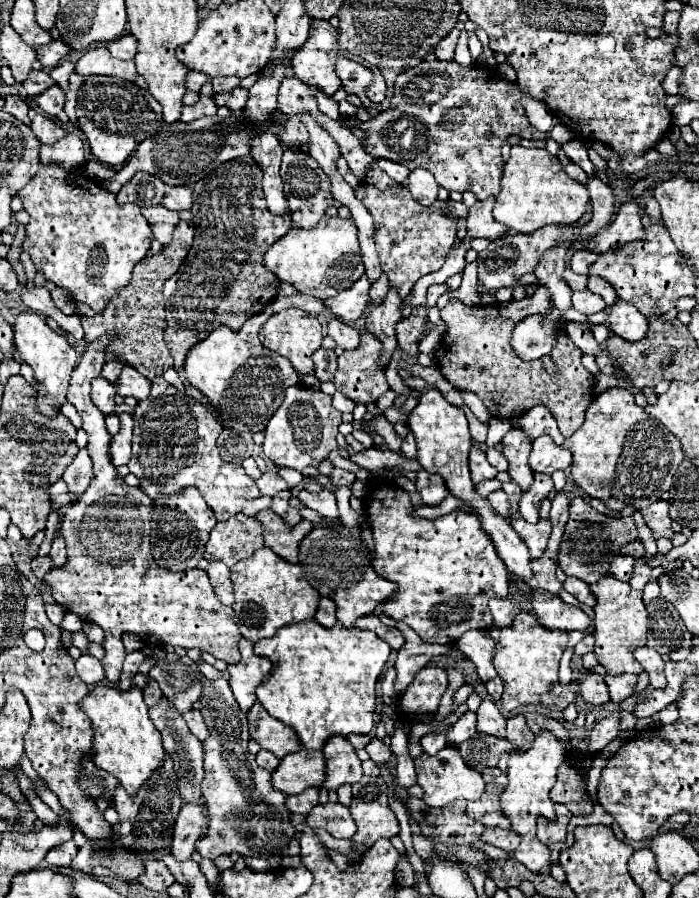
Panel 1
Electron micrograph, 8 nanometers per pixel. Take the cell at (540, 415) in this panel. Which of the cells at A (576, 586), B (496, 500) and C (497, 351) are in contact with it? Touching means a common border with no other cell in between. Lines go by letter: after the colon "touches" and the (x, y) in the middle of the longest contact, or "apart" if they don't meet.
A: apart
B: apart
C: touches (551, 414)

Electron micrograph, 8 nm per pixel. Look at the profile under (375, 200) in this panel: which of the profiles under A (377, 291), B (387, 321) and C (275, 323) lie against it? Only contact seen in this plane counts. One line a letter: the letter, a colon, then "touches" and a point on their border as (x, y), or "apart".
A: touches (387, 278)
B: touches (397, 292)
C: apart

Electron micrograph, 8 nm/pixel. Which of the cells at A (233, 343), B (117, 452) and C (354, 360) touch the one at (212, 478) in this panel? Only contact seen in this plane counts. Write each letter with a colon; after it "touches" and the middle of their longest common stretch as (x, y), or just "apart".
A: touches (219, 422)
B: touches (132, 439)
C: apart

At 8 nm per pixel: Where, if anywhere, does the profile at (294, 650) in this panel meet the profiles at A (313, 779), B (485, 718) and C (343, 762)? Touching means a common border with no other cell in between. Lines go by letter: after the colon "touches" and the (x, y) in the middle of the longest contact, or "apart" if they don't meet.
A: touches (312, 749)
B: apart
C: touches (332, 736)

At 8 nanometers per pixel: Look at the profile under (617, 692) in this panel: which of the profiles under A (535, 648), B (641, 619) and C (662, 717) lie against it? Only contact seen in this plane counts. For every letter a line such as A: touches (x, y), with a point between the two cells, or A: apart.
A: apart
B: touches (622, 674)
C: apart

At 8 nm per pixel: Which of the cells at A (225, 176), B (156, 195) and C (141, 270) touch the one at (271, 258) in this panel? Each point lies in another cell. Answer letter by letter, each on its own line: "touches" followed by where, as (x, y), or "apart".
A: touches (267, 250)
B: apart
C: apart

